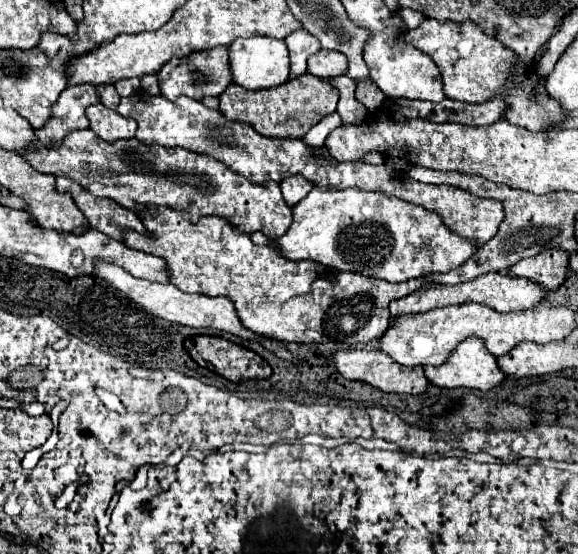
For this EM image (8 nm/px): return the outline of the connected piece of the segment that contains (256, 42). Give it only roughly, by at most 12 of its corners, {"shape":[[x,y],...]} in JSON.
{"shape":[[264,35],[230,43],[232,81],[268,89],[288,81],[286,43]]}

